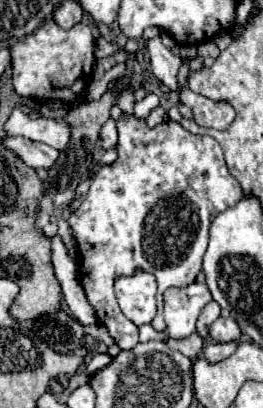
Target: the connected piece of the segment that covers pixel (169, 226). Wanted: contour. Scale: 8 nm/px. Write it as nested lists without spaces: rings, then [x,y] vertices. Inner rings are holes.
[[[121,114],[121,118],[115,124],[119,132],[117,160],[111,166],[103,166],[97,172],[85,200],[77,210],[71,212],[69,226],[77,242],[77,260],[79,260],[77,272],[85,296],[93,306],[97,320],[109,330],[115,344],[119,344],[119,348],[123,350],[129,350],[139,342],[137,326],[133,322],[127,322],[127,318],[119,310],[119,304],[113,294],[115,276],[131,274],[139,266],[155,274],[159,282],[159,292],[157,292],[157,314],[151,326],[157,332],[163,332],[165,330],[163,290],[171,286],[189,286],[195,282],[197,274],[201,272],[203,254],[207,250],[211,218],[231,208],[231,204],[235,204],[235,200],[239,200],[243,192],[239,182],[229,174],[223,150],[215,138],[191,134],[179,122],[173,120],[165,120],[155,128],[149,128],[143,118],[135,118],[133,114]]]

